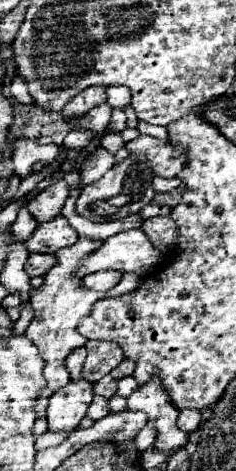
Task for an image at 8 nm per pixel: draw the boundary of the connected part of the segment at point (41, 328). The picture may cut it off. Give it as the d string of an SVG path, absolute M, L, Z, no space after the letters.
M79 237L79 241L71 247L65 247L61 251L55 253L57 257L57 265L47 271L45 275L45 283L41 285L41 289L35 289L29 297L31 301L31 307L33 307L33 319L31 323L27 325L25 329L25 337L39 349L43 361L45 361L45 367L43 367L43 377L45 377L45 387L43 387L43 393L39 393L39 397L35 399L35 411L37 411L37 417L43 417L45 415L45 409L47 409L47 397L51 393L55 393L59 387L67 385L69 381L69 373L67 369L63 367L63 361L65 357L83 347L85 345L85 337L79 335L77 331L77 325L79 321L91 311L91 305L99 299L103 299L105 295L103 293L97 293L97 291L87 291L81 287L81 279L79 277L73 277L71 273L77 269L79 261L89 255L91 251L95 251L97 247L101 245L101 241L95 241L95 239L85 239L85 237Z

